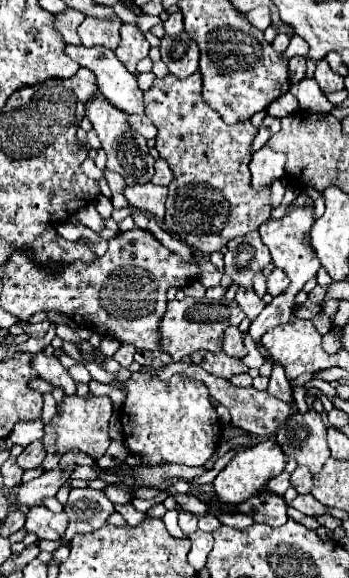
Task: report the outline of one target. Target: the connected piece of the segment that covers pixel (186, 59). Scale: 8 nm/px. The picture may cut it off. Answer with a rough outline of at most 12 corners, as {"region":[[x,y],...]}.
{"region":[[187,32],[161,40],[161,60],[177,78],[199,68],[199,48]]}

